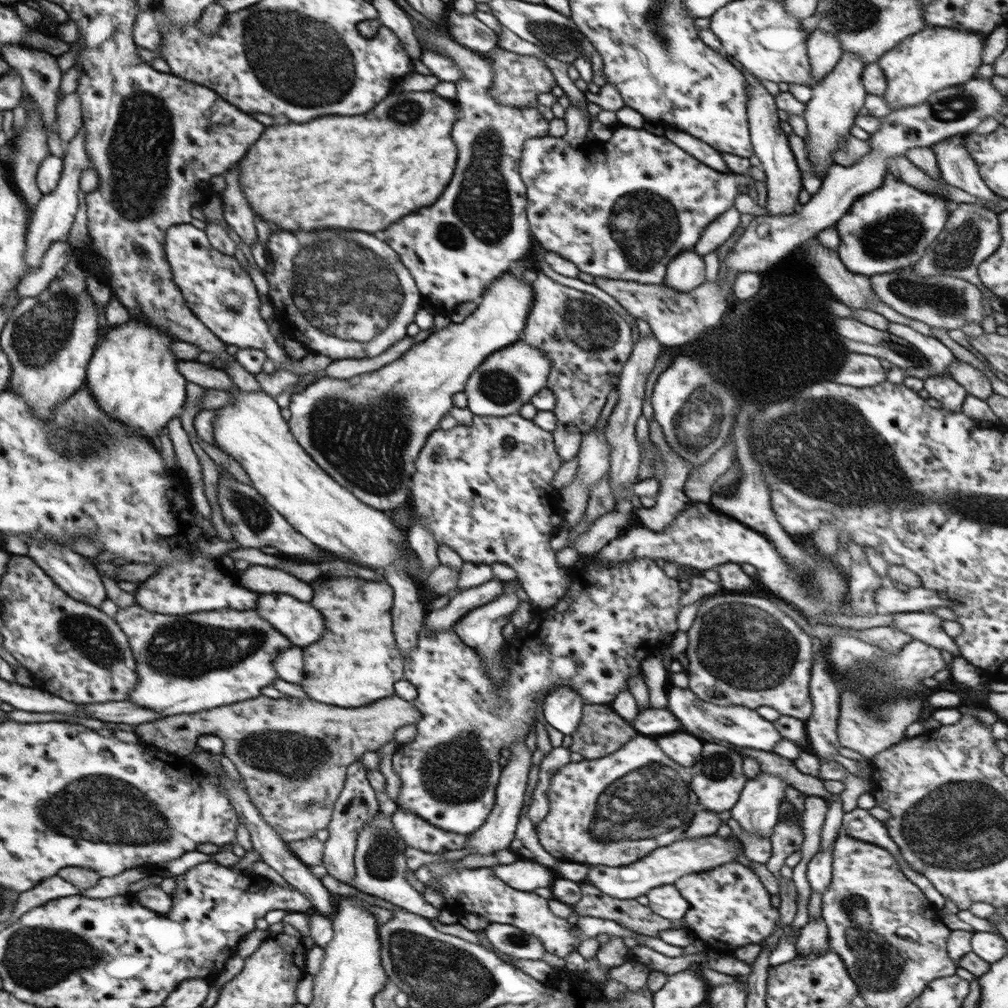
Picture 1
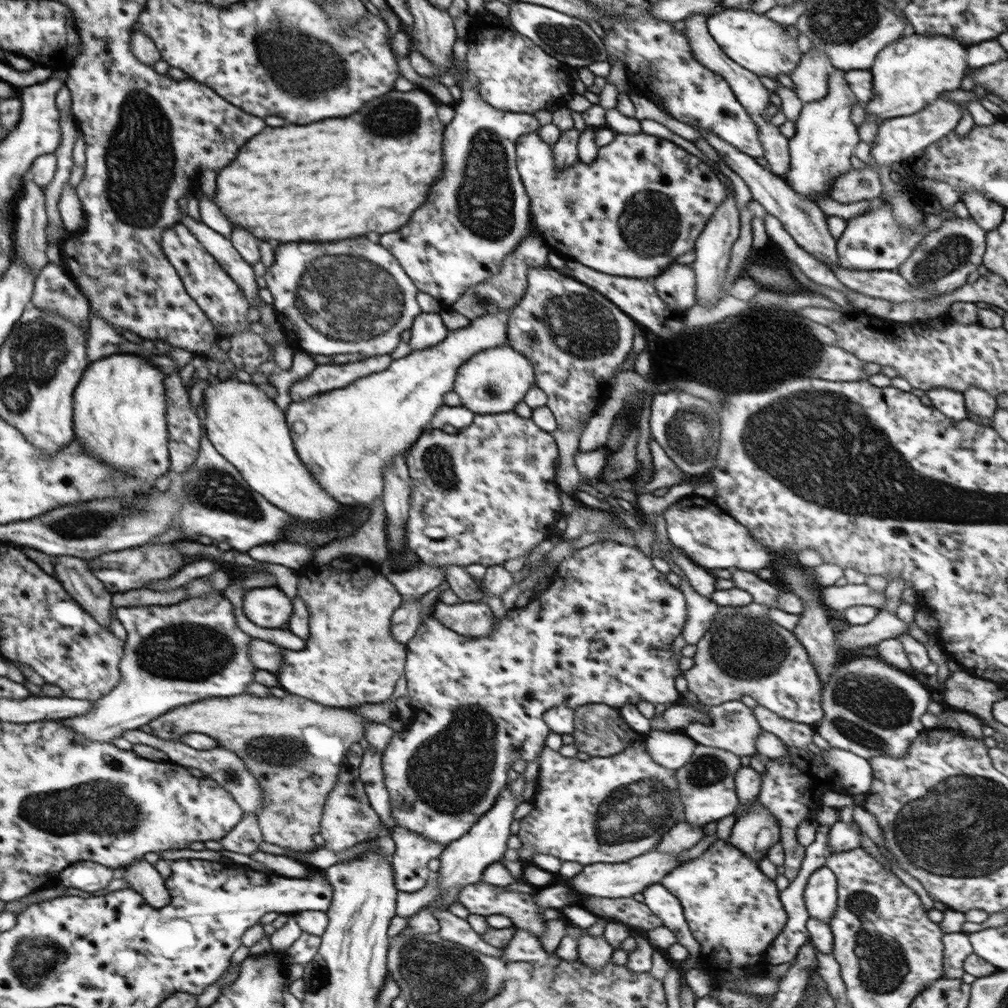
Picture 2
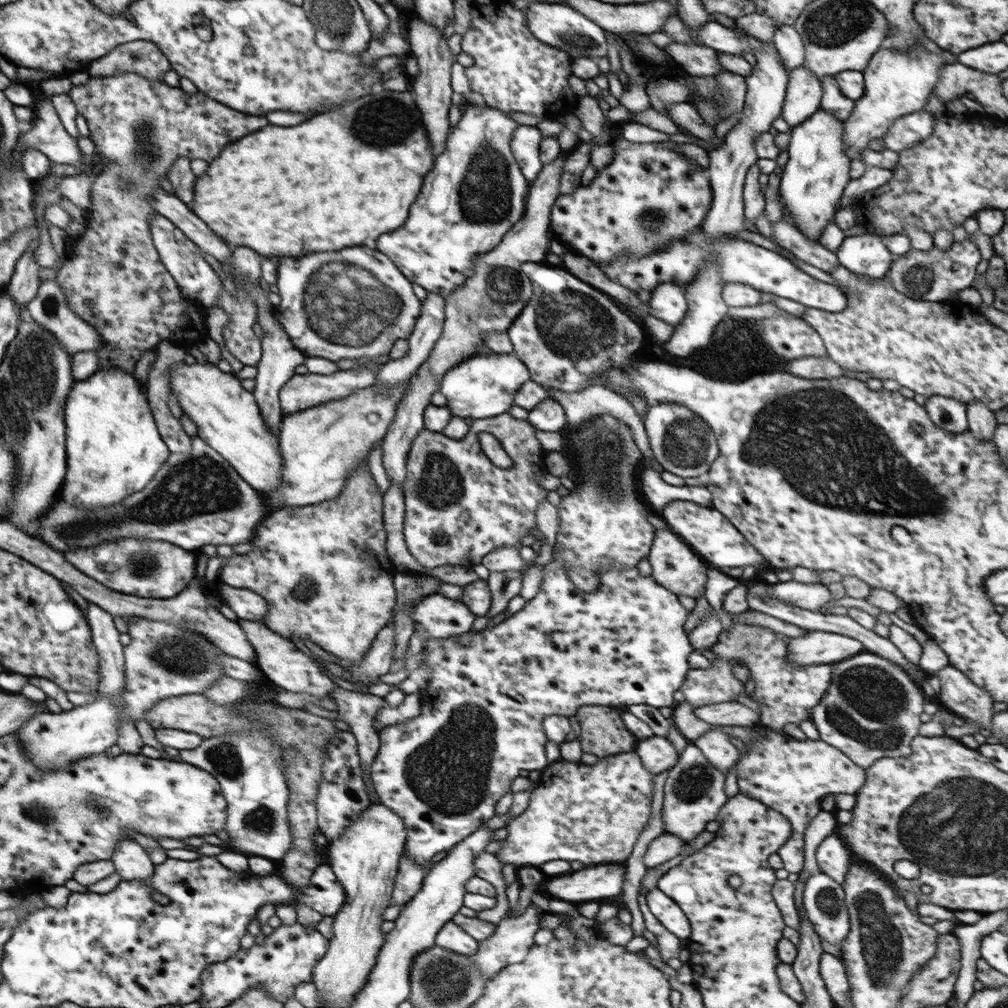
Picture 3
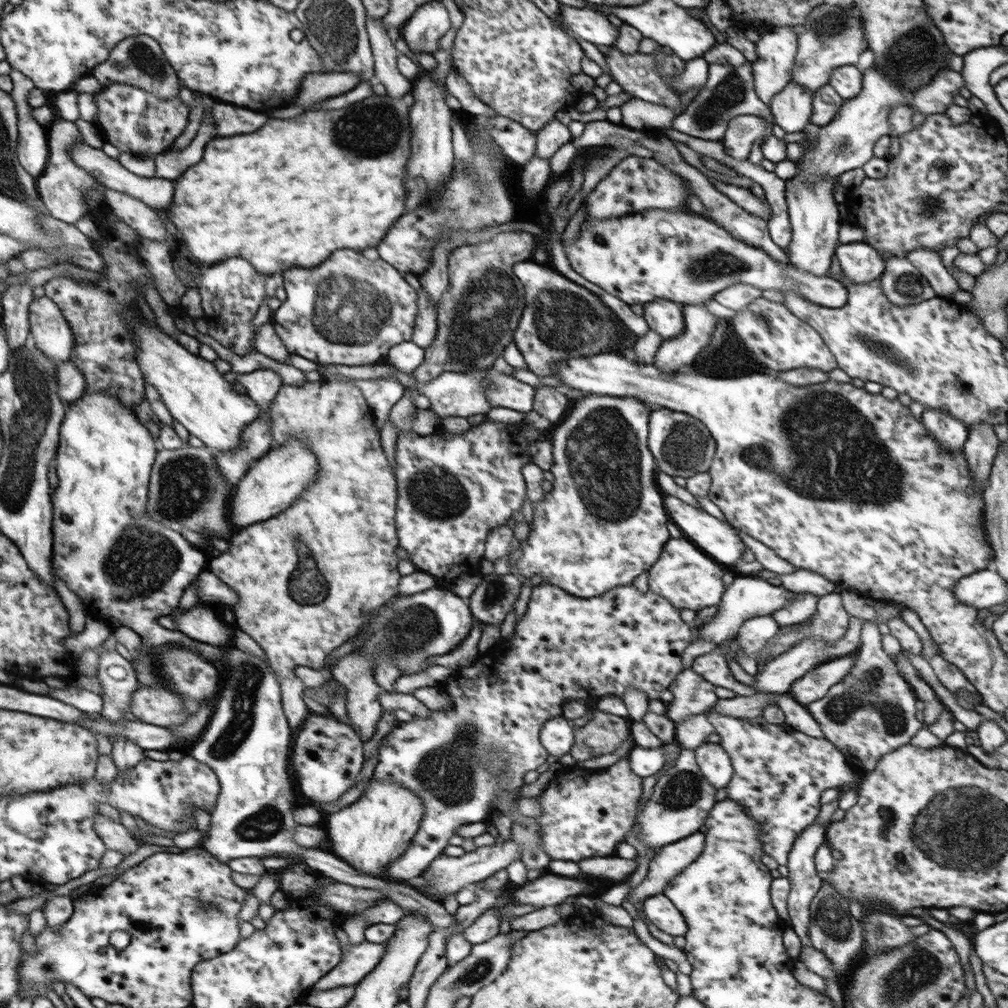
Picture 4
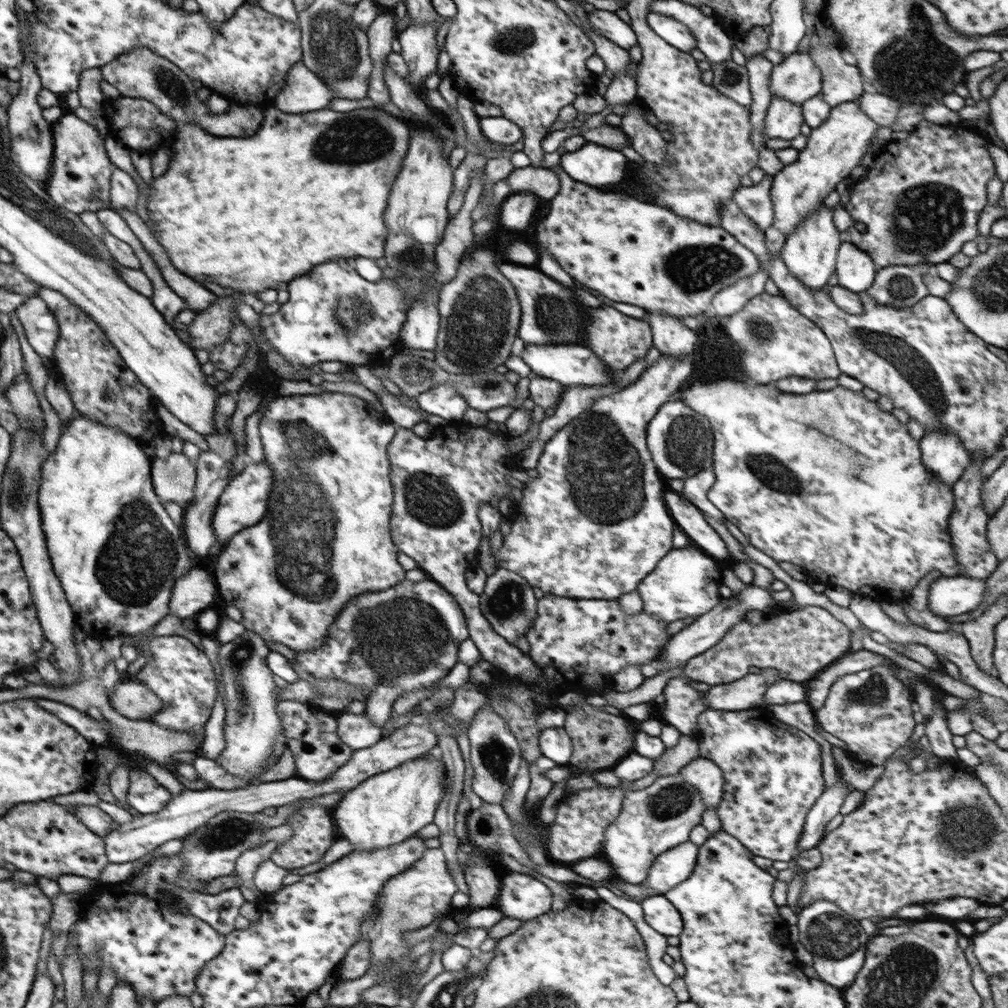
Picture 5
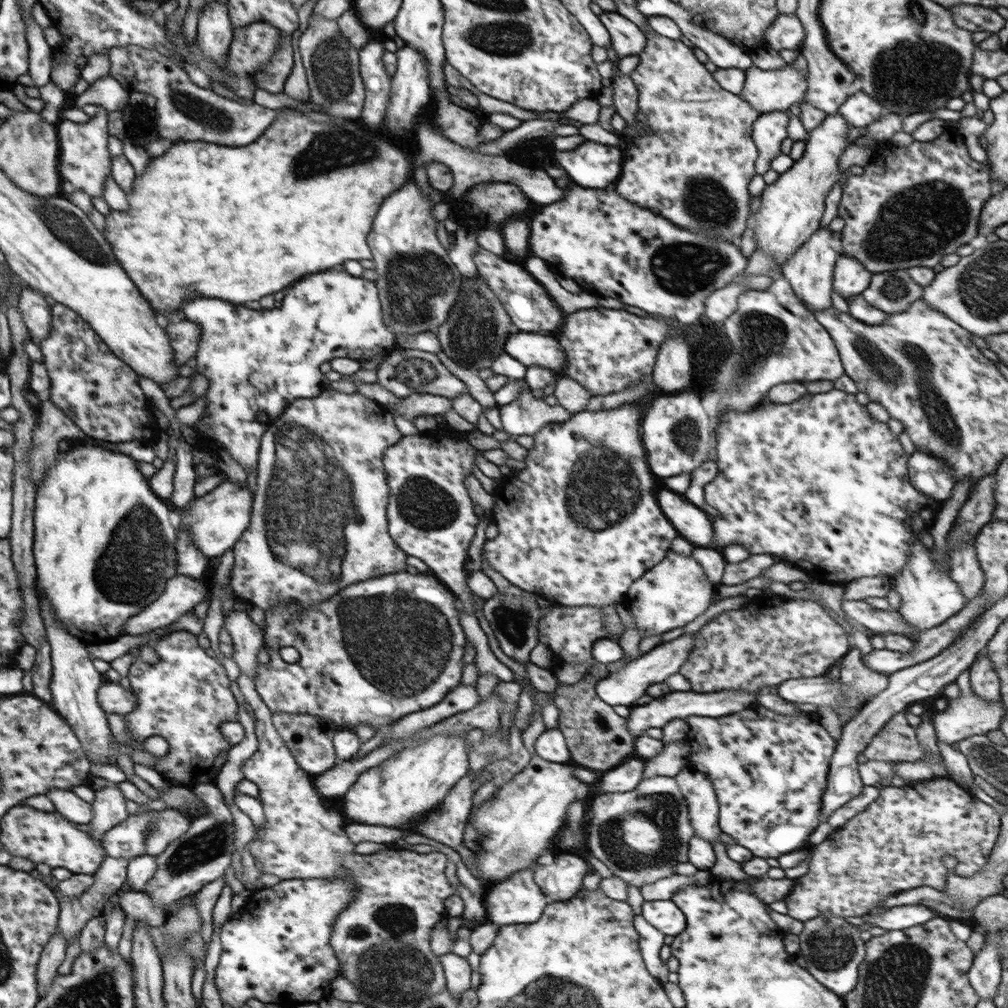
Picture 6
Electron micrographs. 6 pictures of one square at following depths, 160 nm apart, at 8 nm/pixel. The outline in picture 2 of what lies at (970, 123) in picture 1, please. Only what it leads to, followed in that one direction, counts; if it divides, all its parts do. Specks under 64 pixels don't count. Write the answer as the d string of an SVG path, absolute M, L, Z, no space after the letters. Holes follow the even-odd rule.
M938 98L917 114L890 118L878 126L878 132L872 141L870 156L880 166L898 167L906 159L928 148L940 138L954 131L962 117L960 108L966 109L965 104L952 100ZM870 167L864 171L852 168L836 179L828 196L840 204L852 204L858 200L879 200L881 192L882 184L876 171Z

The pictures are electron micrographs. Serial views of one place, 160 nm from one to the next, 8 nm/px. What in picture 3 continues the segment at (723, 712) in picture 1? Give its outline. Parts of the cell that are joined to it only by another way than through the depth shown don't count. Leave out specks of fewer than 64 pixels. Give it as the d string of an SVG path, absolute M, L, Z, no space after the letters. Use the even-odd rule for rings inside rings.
M713 728L700 736L693 743L704 753L704 756L722 772L726 773L740 758L740 750L730 741L728 728Z

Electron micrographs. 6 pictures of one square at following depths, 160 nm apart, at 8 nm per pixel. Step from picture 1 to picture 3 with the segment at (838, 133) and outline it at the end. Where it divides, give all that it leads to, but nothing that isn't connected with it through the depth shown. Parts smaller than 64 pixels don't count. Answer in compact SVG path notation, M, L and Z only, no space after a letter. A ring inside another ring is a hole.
M818 109L805 122L792 127L789 134L788 162L781 173L779 194L783 198L791 217L796 221L800 232L806 236L808 241L819 242L824 229L835 218L835 210L837 210L837 205L840 198L842 198L842 192L844 192L846 184L851 181L848 174L851 160L846 155L846 146L843 143L844 122L836 119L834 115L826 113L826 110Z

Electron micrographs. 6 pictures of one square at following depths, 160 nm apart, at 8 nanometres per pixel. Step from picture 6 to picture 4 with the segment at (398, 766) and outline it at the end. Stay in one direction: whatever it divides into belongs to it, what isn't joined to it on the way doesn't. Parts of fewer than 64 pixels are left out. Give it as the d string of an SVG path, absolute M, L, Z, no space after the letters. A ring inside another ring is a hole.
M371 778L364 794L355 803L325 818L326 836L331 840L333 854L359 873L385 879L386 867L404 854L420 828L424 807L422 799L405 786Z

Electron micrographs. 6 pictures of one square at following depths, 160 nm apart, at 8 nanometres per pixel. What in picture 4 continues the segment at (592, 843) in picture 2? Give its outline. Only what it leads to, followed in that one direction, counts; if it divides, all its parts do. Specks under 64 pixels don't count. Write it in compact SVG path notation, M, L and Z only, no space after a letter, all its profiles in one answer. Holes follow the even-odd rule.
M627 756L600 771L582 768L580 765L561 765L560 772L546 785L542 794L537 796L542 807L542 815L535 821L541 828L544 852L551 860L578 862L584 858L616 856L619 844L625 842L635 824L635 816L640 796L642 796L642 777L633 773ZM511 836L502 845L484 846L472 852L466 852L460 857L447 856L442 853L429 864L429 868L426 870L429 875L427 877L424 877L424 873L421 875L426 888L424 894L429 891L435 898L442 898L443 900L443 897L448 896L448 894L454 894L454 892L464 888L473 887L476 882L490 878L498 870L506 869L514 860L521 860L521 857L520 847L511 839Z

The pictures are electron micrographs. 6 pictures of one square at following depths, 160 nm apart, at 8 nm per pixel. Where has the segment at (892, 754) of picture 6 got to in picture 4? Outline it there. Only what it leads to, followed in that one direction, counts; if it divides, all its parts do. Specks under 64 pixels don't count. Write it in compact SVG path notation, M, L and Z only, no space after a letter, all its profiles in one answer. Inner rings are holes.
M862 620L861 646L854 654L852 670L824 695L824 698L811 703L806 708L818 722L824 738L828 739L857 771L868 773L876 768L878 760L886 753L908 745L921 730L922 723L916 719L917 694L897 668L896 662L882 649L878 625Z

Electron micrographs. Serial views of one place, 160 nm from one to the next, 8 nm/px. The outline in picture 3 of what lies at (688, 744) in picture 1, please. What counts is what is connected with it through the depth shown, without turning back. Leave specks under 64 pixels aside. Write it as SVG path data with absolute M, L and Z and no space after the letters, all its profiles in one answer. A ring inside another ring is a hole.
M654 735L652 738L638 740L634 751L652 774L660 774L672 768L679 759L674 745L664 736Z

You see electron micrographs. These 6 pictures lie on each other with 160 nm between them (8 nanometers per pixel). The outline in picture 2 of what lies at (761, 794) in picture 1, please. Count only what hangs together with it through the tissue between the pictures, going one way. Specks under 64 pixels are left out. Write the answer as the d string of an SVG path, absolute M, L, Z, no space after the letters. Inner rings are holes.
M755 798L745 814L736 818L728 842L758 863L780 840L781 830L776 818Z

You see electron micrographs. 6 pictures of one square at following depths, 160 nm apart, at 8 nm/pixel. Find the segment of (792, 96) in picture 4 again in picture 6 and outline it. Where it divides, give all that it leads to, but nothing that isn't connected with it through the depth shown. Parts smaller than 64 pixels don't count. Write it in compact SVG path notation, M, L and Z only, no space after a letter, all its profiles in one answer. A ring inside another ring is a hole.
M774 110L762 114L752 126L752 139L758 148L755 172L763 175L771 170L770 163L781 154L782 140L789 138L787 127L790 118L787 112Z

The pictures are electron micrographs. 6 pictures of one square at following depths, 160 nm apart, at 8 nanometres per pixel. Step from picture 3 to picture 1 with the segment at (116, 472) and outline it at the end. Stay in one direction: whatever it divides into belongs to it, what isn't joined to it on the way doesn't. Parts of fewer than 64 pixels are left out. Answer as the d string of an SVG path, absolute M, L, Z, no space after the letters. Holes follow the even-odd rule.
M131 316L125 324L109 327L93 354L84 384L106 414L137 430L150 442L158 438L172 418L180 415L186 400L187 379L179 370L180 359L170 348L174 341L178 340L157 323Z

